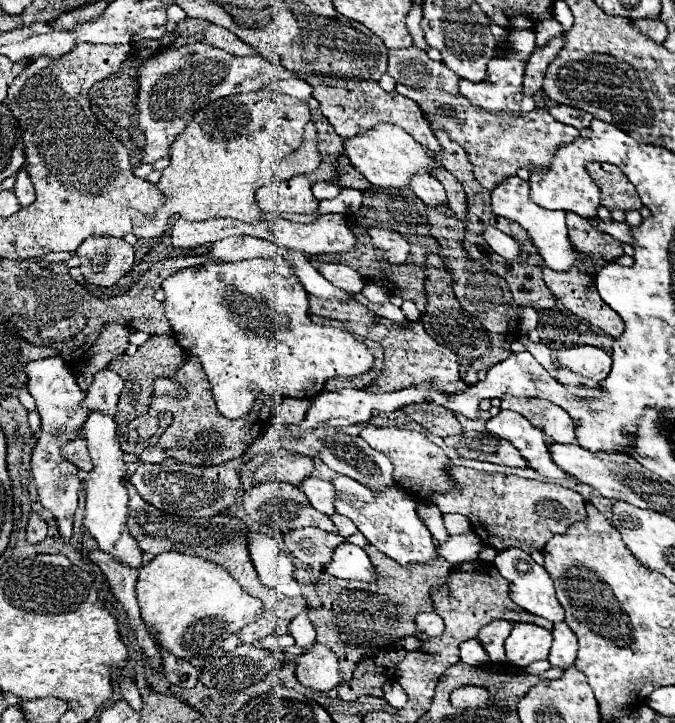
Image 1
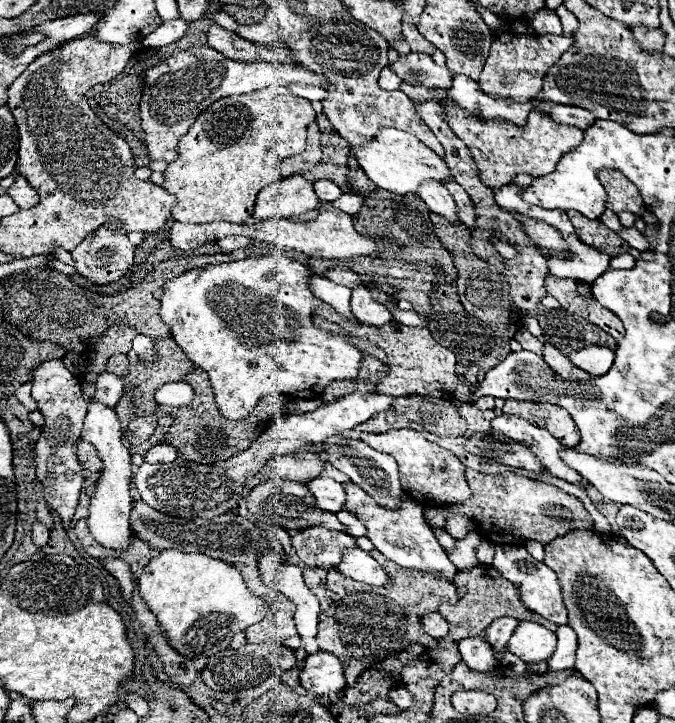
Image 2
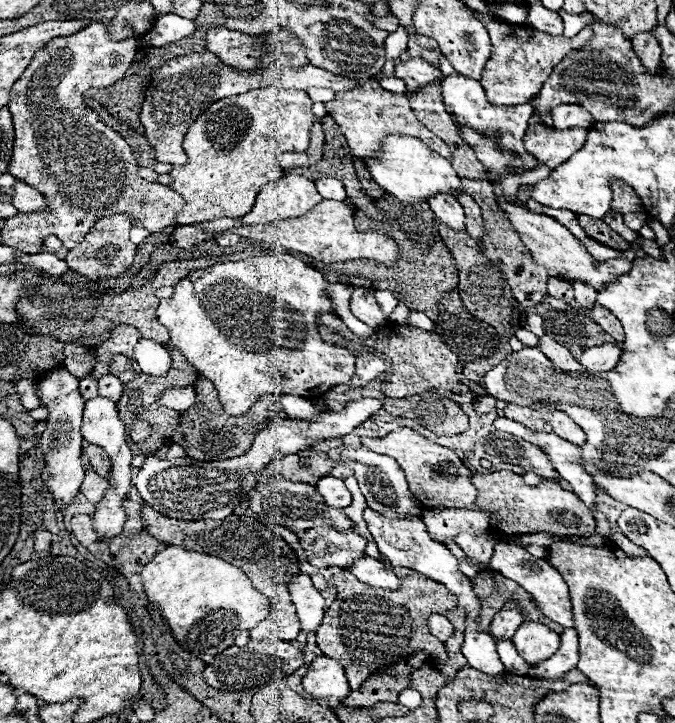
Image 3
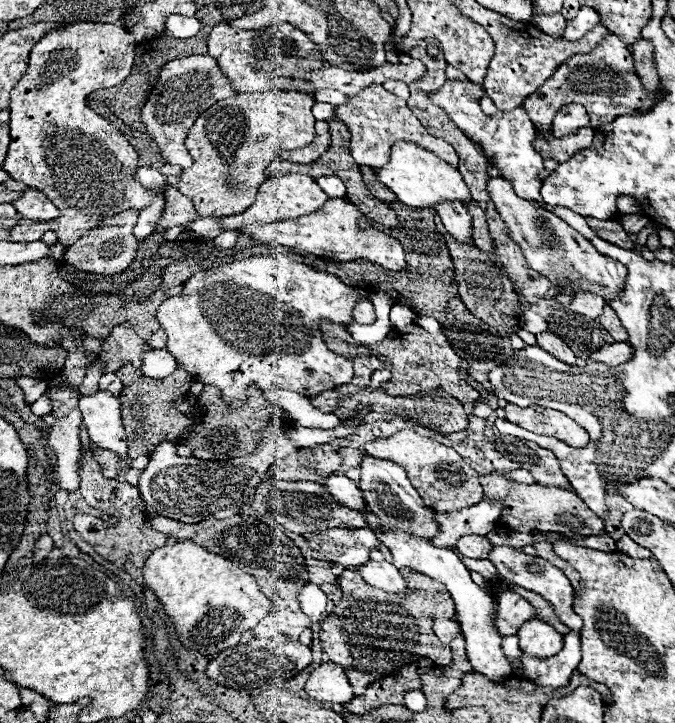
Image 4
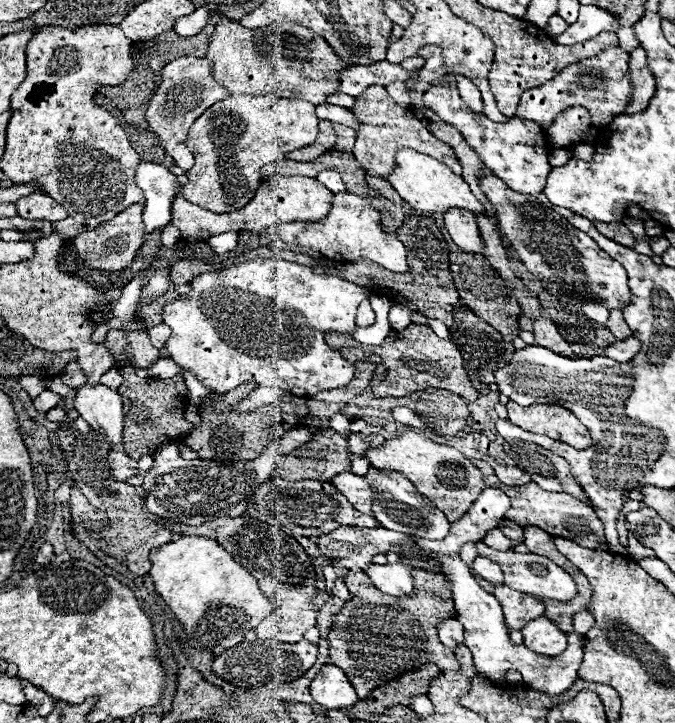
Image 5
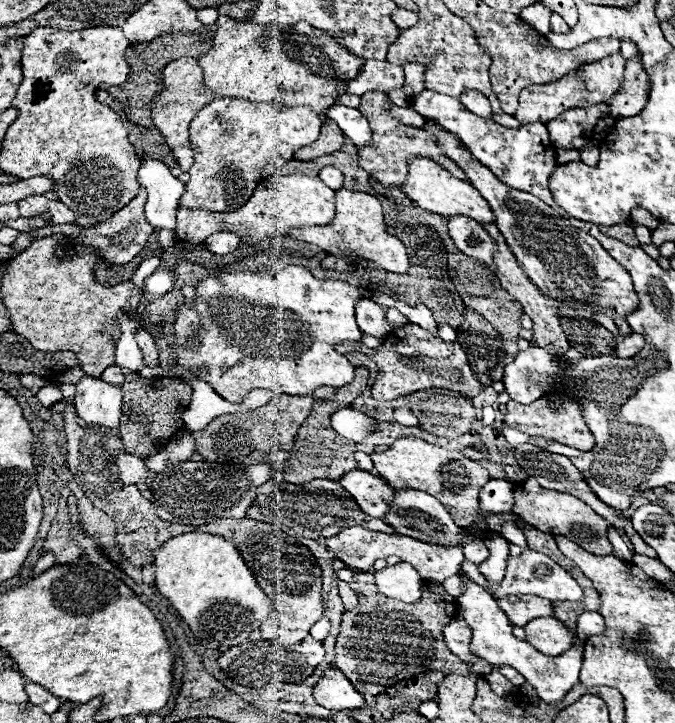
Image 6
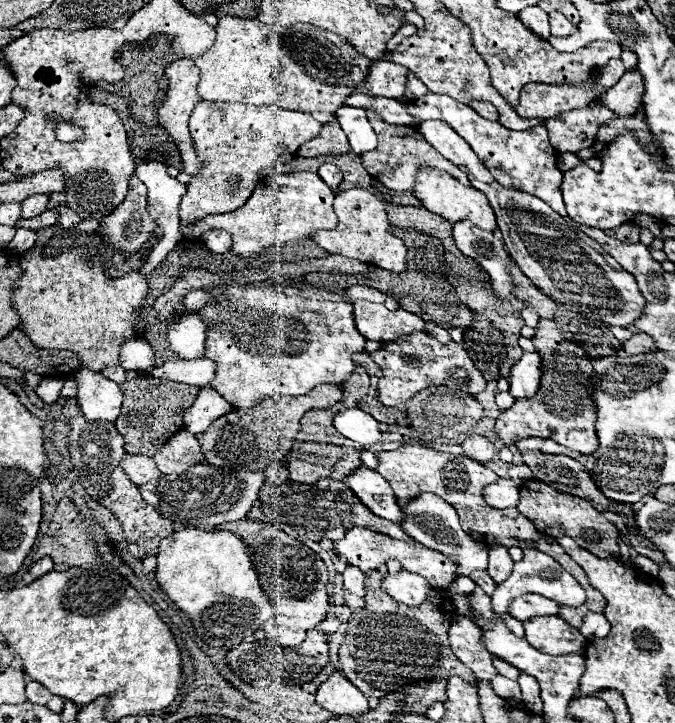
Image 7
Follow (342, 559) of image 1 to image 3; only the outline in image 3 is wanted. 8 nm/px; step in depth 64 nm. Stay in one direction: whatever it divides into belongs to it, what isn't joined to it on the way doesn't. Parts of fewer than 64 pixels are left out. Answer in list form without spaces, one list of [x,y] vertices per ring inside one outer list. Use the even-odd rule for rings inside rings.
[[[360,556],[360,560],[354,560],[350,566],[346,566],[346,570],[368,586],[388,588],[388,590],[398,590],[400,588],[400,582],[398,582],[396,574],[388,566],[378,562],[376,558]]]

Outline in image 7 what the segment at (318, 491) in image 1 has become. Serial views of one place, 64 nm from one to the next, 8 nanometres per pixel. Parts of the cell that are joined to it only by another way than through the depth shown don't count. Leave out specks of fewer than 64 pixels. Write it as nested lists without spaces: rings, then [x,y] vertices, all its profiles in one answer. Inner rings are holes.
[[[360,466],[344,478],[344,484],[348,484],[348,488],[360,498],[360,502],[368,510],[372,510],[372,514],[392,522],[398,522],[402,518],[390,484],[376,470]]]

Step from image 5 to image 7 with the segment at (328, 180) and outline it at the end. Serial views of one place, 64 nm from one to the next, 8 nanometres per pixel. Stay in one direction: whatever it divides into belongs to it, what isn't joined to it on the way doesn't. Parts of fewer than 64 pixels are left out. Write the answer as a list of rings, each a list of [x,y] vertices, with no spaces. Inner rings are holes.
[[[322,164],[322,166],[318,168],[318,176],[320,176],[332,190],[336,190],[336,188],[340,186],[340,182],[342,182],[342,172],[340,172],[334,164]]]

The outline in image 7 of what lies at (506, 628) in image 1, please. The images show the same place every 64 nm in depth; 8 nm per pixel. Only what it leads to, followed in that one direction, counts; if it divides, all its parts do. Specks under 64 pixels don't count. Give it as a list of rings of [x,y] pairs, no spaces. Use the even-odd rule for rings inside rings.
[[[524,594],[512,600],[512,604],[508,606],[508,614],[522,622],[522,620],[530,620],[532,616],[558,614],[558,604],[540,594]]]

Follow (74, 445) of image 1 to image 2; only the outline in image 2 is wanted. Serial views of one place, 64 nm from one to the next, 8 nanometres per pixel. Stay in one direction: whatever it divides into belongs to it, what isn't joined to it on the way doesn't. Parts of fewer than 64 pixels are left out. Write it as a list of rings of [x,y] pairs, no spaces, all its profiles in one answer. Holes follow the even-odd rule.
[[[80,440],[80,442],[76,444],[76,450],[74,450],[74,452],[76,452],[78,462],[82,464],[82,468],[86,468],[86,470],[90,470],[90,472],[100,472],[100,458],[96,456],[92,444]]]

